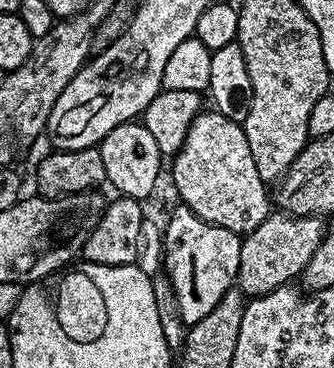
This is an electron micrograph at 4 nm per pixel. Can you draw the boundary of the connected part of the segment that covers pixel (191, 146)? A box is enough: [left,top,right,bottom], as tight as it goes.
[171,109,270,237]

